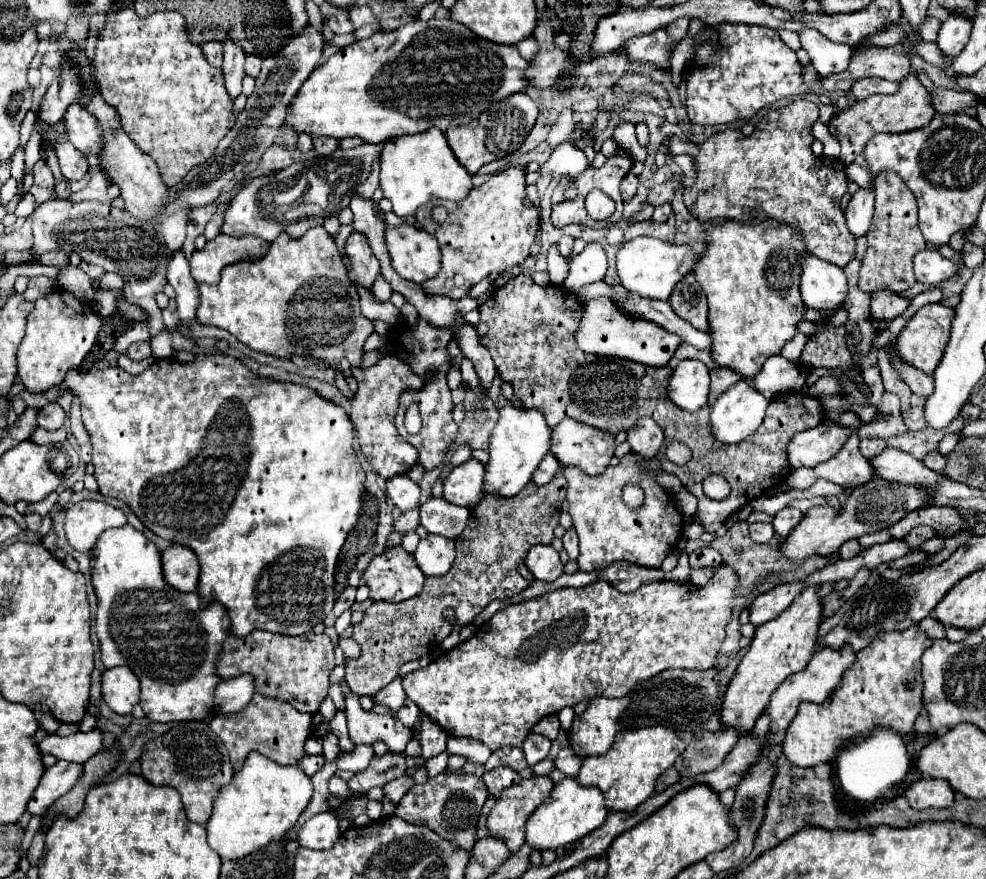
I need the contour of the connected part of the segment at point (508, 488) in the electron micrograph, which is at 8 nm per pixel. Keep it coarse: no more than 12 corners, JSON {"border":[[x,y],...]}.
{"border":[[496,373],[484,493],[516,495],[550,451],[542,411],[518,409]]}

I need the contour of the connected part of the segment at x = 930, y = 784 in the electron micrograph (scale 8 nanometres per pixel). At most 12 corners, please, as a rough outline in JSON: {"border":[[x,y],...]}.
{"border":[[920,779],[906,789],[914,809],[946,809],[954,791],[944,779]]}

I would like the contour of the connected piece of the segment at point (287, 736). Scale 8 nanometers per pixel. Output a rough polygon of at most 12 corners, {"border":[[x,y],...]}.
{"border":[[260,693],[208,725],[234,773],[252,751],[298,765],[312,715]]}

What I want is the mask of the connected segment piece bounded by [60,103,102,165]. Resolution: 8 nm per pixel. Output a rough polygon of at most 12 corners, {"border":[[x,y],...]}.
{"border":[[68,107],[60,123],[72,145],[98,165],[102,139],[96,117]]}

